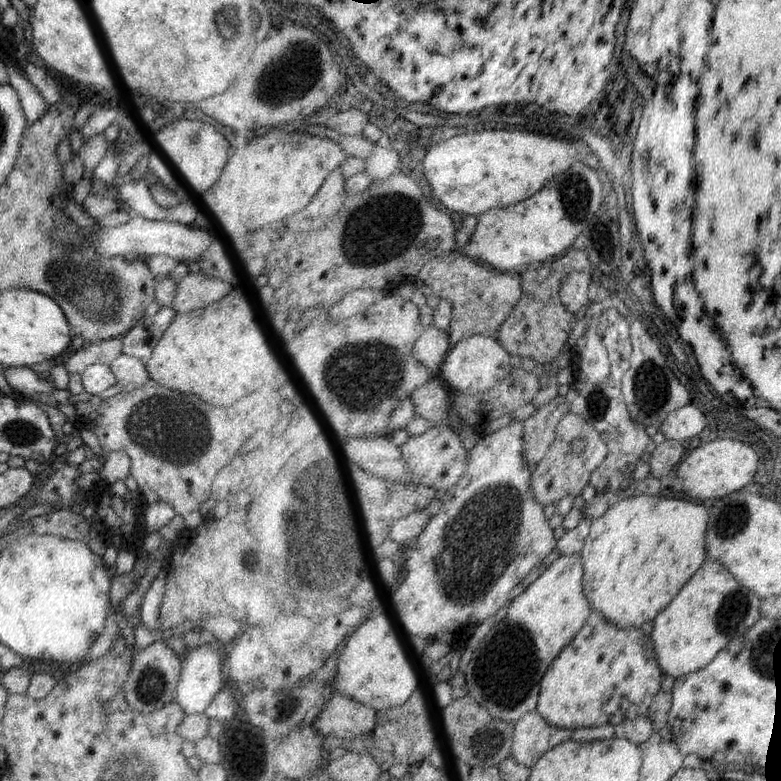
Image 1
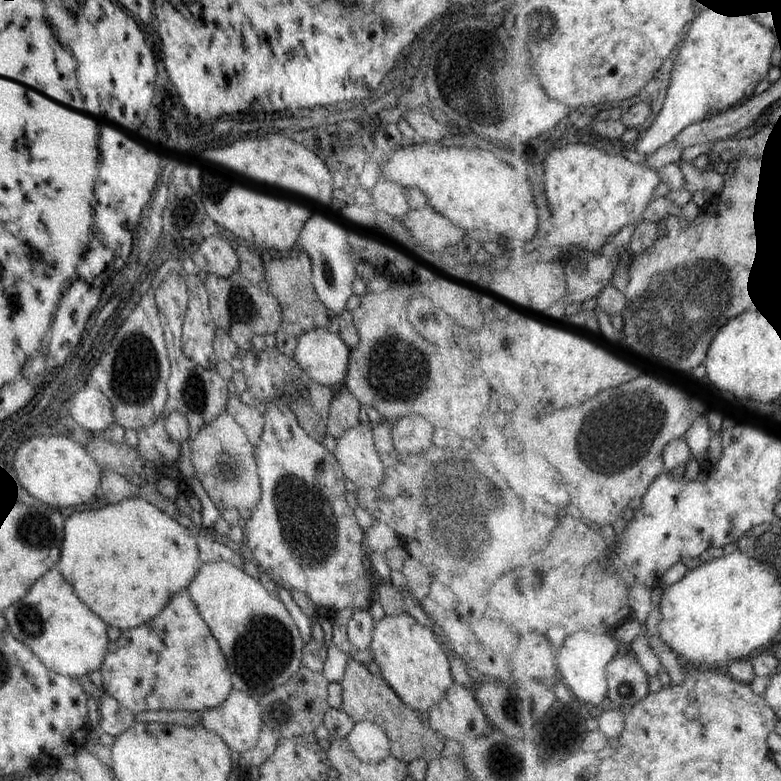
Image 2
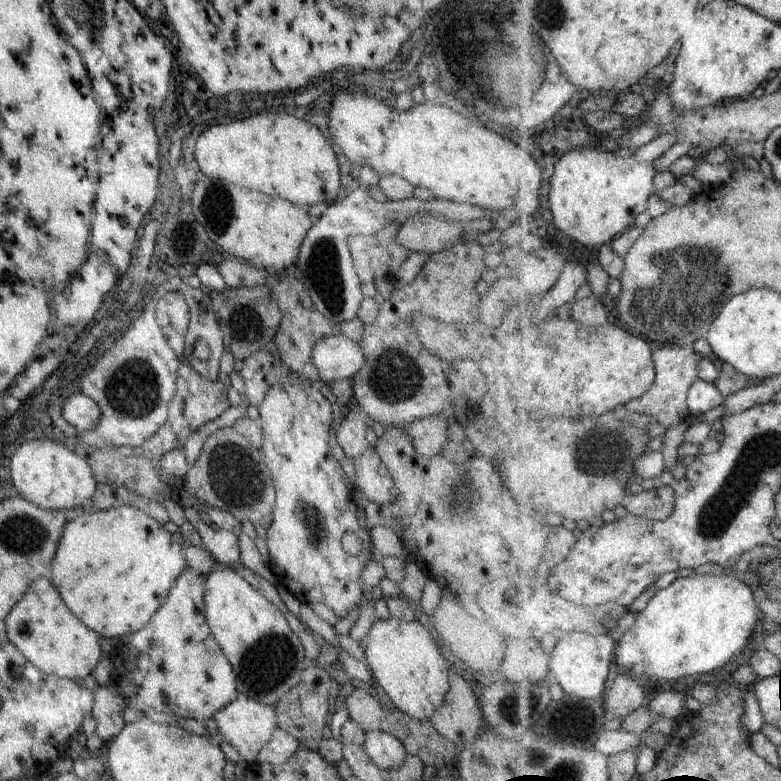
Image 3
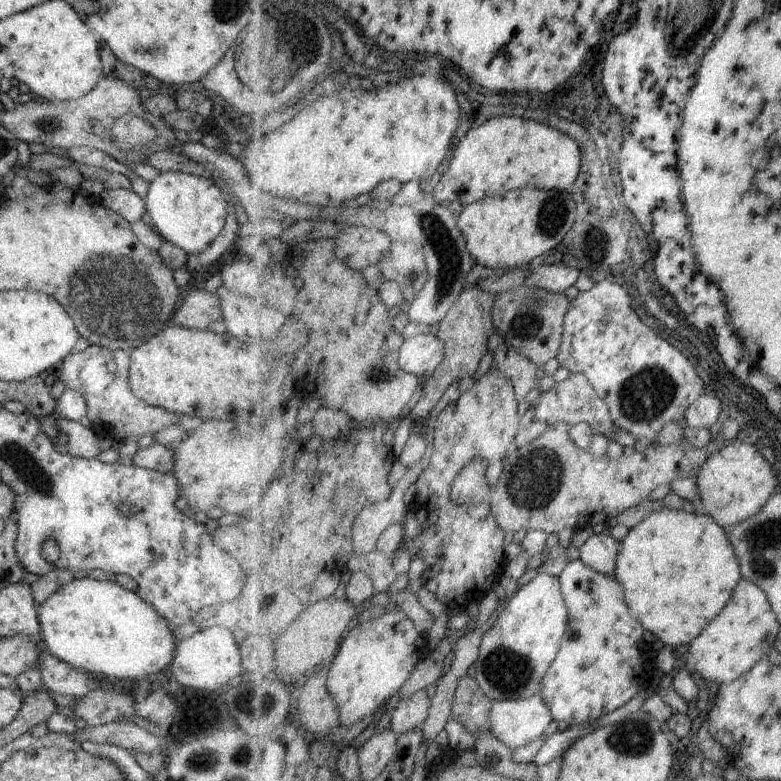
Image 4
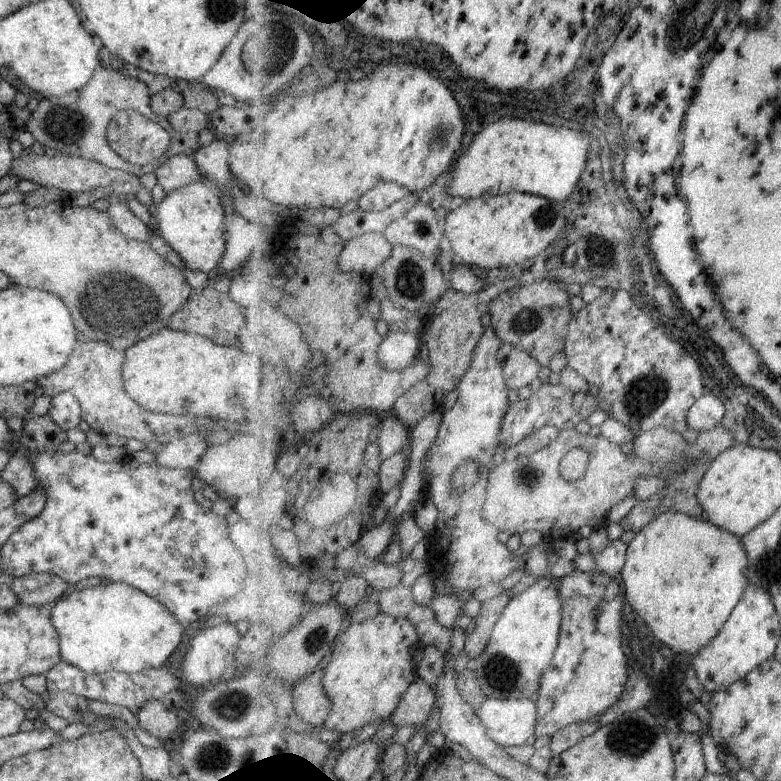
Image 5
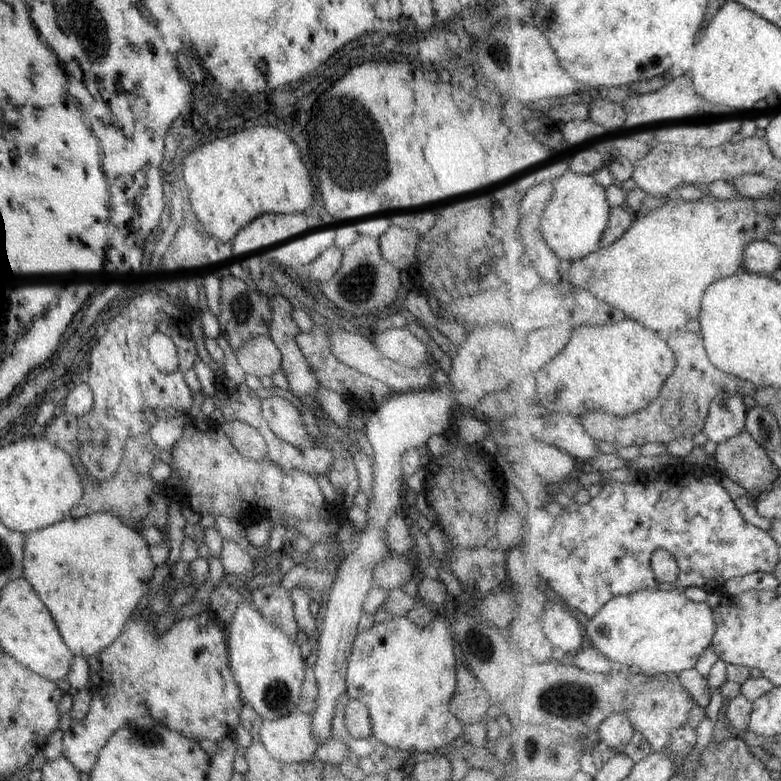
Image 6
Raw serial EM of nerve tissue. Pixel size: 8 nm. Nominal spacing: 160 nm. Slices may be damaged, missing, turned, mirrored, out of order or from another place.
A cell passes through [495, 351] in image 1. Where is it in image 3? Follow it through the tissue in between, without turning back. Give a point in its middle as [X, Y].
[335, 358]

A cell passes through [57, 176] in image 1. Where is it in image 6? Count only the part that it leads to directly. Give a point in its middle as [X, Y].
[657, 275]

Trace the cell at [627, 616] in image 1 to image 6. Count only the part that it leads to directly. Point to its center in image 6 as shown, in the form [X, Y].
[90, 570]

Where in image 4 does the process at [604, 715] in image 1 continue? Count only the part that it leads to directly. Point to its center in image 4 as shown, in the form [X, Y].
[598, 666]

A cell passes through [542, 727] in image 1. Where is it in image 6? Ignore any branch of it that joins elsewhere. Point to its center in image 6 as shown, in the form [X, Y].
[290, 740]

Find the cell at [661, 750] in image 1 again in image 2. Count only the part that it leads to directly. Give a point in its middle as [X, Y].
[95, 774]

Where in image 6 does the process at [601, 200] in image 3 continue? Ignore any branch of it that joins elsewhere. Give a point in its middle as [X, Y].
[575, 224]

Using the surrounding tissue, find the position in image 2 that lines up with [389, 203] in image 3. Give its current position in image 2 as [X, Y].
[381, 222]

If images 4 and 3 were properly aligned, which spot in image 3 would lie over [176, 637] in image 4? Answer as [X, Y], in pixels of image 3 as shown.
[604, 637]

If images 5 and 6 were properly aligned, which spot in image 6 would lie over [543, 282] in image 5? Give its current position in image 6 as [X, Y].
[234, 277]

